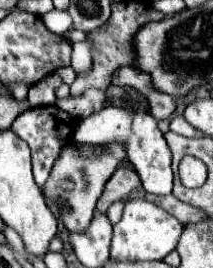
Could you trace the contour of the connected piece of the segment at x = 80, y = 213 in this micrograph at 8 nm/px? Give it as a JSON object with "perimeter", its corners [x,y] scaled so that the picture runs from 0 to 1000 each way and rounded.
{"perimeter":[[[333,534],[286,578],[277,593],[258,601],[249,616],[249,638],[221,668],[221,683],[202,690],[202,720],[211,735],[249,743],[249,750],[277,750],[286,735],[324,750],[333,765],[333,787],[324,795],[296,795],[296,832],[305,847],[333,862],[333,869],[390,869],[408,862],[437,802],[446,802],[446,765],[455,765],[455,743],[474,735],[474,713],[493,698],[493,683],[512,675],[512,660],[531,653],[531,638],[559,623],[568,593],[587,593],[587,556],[559,549],[549,534],[512,534],[493,541],[502,563],[437,586],[437,593],[390,593],[362,578],[362,541]]]}

